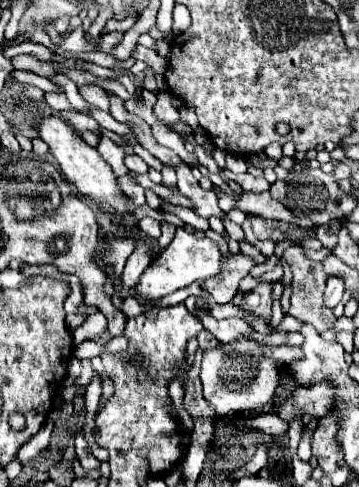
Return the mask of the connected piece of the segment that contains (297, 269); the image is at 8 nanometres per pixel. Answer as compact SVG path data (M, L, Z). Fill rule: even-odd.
M287 247L283 253L291 273L293 273L293 295L289 313L313 325L319 333L327 331L337 317L323 305L321 291L325 289L325 271L319 261L311 261L303 255L299 247Z

